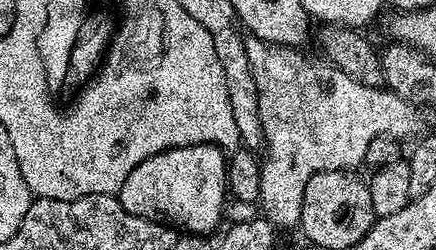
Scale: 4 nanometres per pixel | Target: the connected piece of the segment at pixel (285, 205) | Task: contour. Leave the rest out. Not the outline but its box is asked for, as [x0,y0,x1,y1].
[246,35,415,229]

